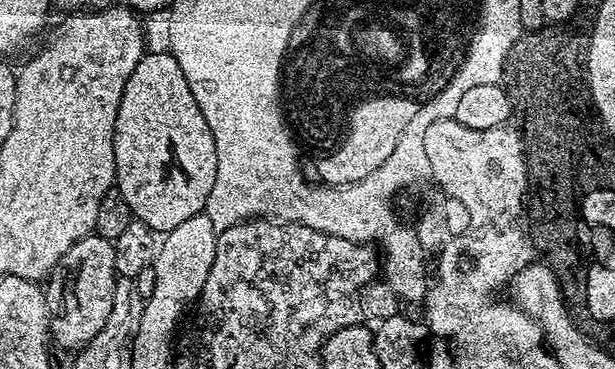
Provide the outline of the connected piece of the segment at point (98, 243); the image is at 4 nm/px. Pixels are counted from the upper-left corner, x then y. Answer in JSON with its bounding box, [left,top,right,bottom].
[43,234,118,350]

